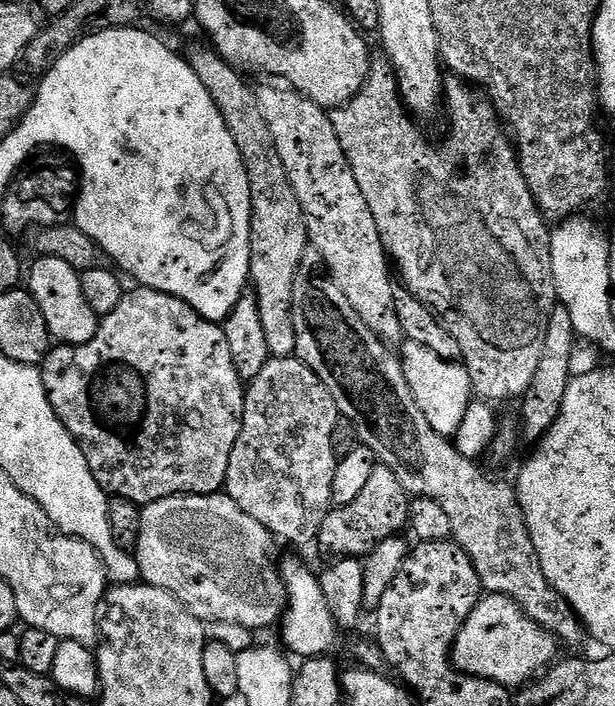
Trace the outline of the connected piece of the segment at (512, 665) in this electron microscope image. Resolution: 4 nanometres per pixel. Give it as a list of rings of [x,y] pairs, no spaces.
[[[484,594],[470,618],[466,618],[462,630],[458,630],[450,659],[453,668],[468,676],[493,680],[509,690],[516,690],[557,659],[556,648],[556,637],[525,616],[519,604],[502,594]]]

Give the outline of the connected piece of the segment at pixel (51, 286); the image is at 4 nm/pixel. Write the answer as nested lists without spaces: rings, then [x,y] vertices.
[[[36,256],[33,261],[32,268],[30,264],[26,272],[26,288],[40,307],[51,339],[64,346],[89,344],[96,333],[98,318],[82,294],[80,273],[74,270],[74,266],[58,258]]]

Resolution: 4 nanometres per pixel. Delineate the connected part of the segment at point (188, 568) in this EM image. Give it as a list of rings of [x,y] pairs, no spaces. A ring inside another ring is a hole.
[[[227,494],[162,498],[153,504],[143,505],[140,517],[142,518],[142,534],[138,538],[138,546],[134,555],[140,567],[140,580],[143,583],[174,594],[174,598],[182,601],[199,620],[207,623],[228,622],[236,626],[258,630],[258,628],[270,627],[275,620],[277,623],[283,617],[286,607],[286,597],[284,595],[284,580],[280,577],[278,567],[278,555],[276,556],[277,541],[274,539],[272,533],[266,530],[266,526],[262,526],[262,522],[257,522],[256,519],[250,518],[250,514],[246,514],[246,510],[242,510],[242,506],[238,506],[238,502],[234,502]]]

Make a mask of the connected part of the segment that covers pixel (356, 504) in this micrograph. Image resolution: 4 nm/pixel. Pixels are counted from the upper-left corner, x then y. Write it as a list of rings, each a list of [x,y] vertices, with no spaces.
[[[377,463],[372,469],[370,478],[366,478],[366,486],[358,493],[354,502],[346,506],[338,506],[328,513],[322,522],[322,530],[318,537],[329,557],[363,558],[378,546],[378,542],[386,542],[386,538],[401,535],[408,528],[408,491],[398,482],[394,470]]]

